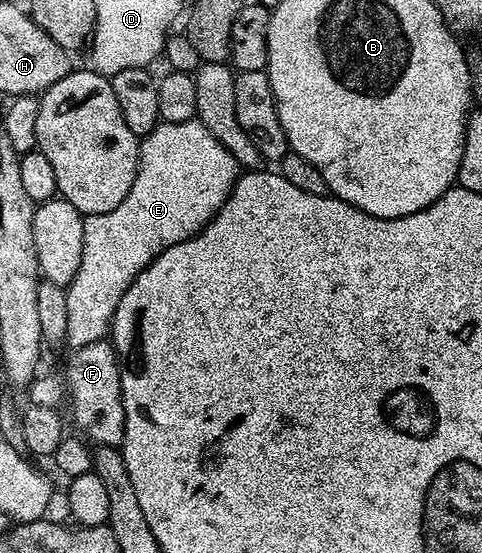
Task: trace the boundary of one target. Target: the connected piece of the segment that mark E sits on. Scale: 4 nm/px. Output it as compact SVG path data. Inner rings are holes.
M159 121L152 133L145 135L141 139L138 147L138 171L136 172L136 180L132 180L132 188L128 192L128 196L124 196L124 200L120 200L120 204L116 204L116 208L112 212L104 212L103 214L88 214L82 219L84 224L84 256L80 256L80 268L76 268L76 276L70 285L65 287L66 299L68 300L68 330L66 332L66 342L71 347L87 346L93 342L101 342L107 337L110 329L110 322L114 319L116 312L116 304L120 304L120 300L124 296L124 292L132 284L132 280L136 280L136 276L141 270L144 270L148 263L157 258L160 252L164 252L172 244L180 244L184 240L188 240L192 235L200 233L207 224L214 219L216 212L224 203L234 188L240 173L240 167L237 160L232 156L232 152L228 152L228 148L224 148L224 144L220 144L220 140L216 140L216 136L212 136L212 132L208 132L208 128L204 128L204 124L200 121L181 122L180 124L172 124L171 122Z

